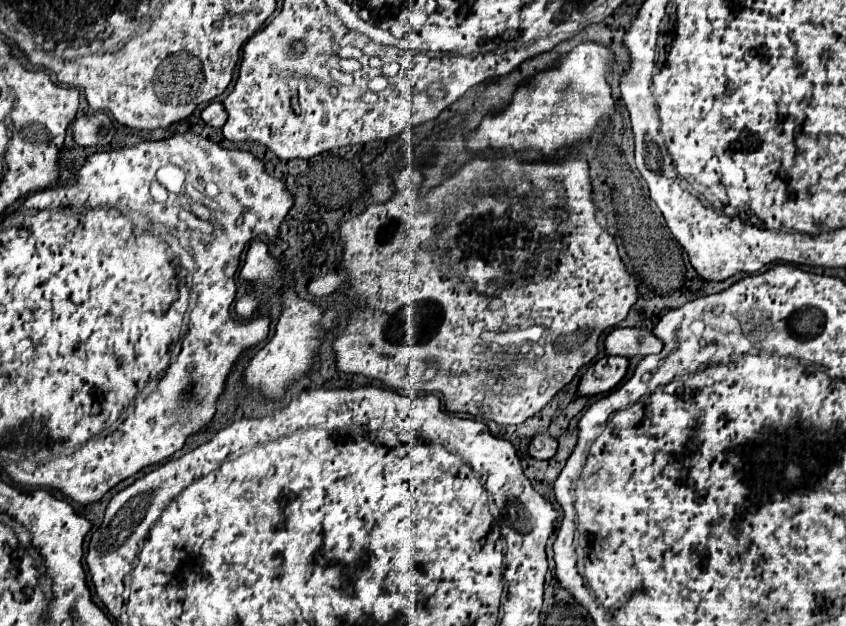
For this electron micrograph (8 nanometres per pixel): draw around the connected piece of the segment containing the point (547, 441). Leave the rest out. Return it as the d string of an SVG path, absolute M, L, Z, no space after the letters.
M536 434L528 446L528 454L534 456L534 458L540 458L540 460L548 460L556 454L556 438L548 436L548 434Z

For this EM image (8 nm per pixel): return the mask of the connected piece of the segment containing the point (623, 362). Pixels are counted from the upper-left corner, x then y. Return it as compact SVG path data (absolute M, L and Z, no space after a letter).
M604 356L596 360L578 382L578 396L596 396L612 390L626 374L628 360L620 356Z

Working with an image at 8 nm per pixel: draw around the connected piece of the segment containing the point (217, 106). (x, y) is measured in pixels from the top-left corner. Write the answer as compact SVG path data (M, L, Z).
M210 102L210 104L202 110L202 120L204 120L208 126L222 128L222 126L224 126L224 122L226 122L224 106L222 106L220 102Z

